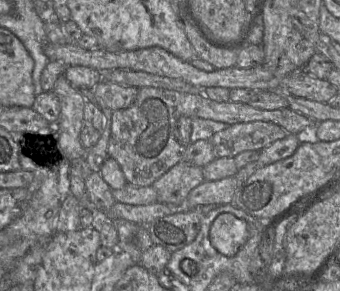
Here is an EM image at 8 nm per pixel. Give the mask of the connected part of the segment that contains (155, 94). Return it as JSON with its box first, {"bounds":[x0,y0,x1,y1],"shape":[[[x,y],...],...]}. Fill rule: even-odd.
{"bounds":[108,87,316,186],"shape":[[[141,87],[130,107],[113,111],[108,155],[120,165],[127,183],[136,186],[151,186],[171,167],[183,161],[187,147],[175,137],[177,120],[181,116],[198,117],[223,122],[228,125],[264,121],[277,124],[288,134],[305,136],[312,132],[316,122],[291,108],[261,110],[247,103],[216,102],[203,93],[191,94],[157,87]]]}

